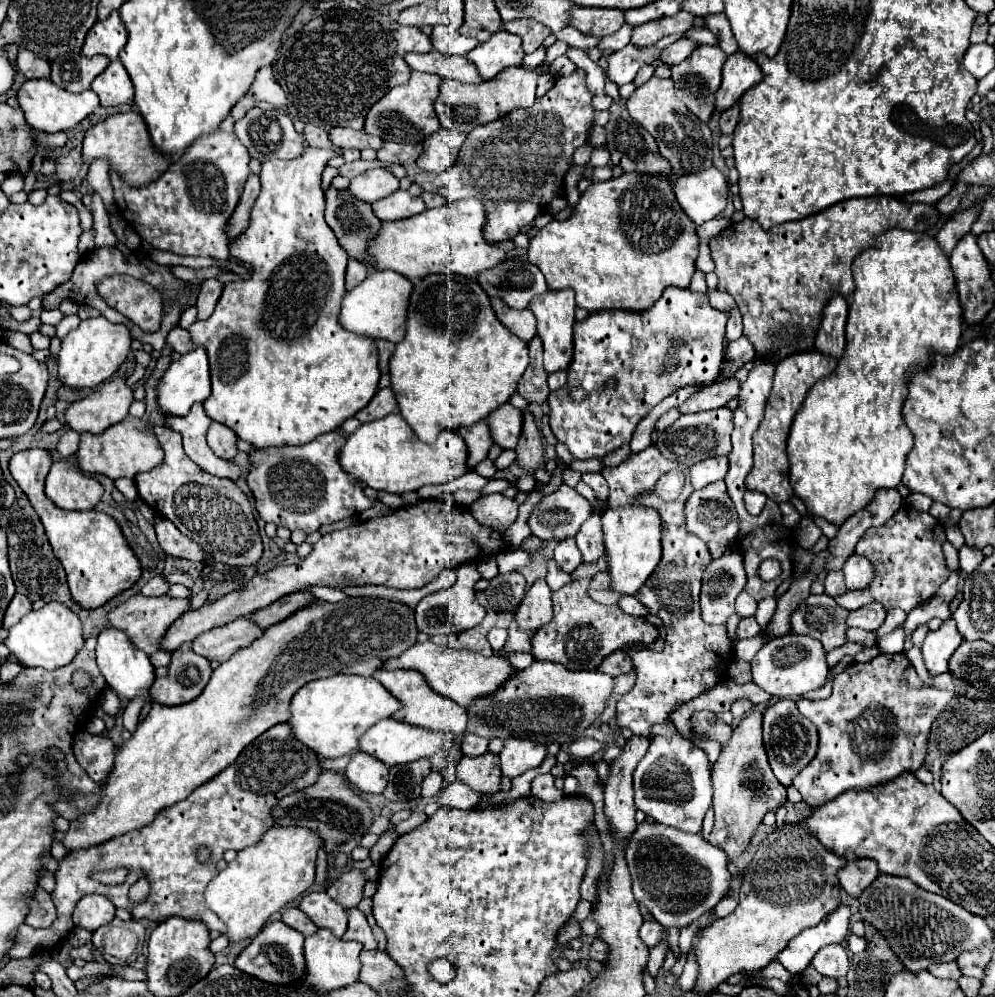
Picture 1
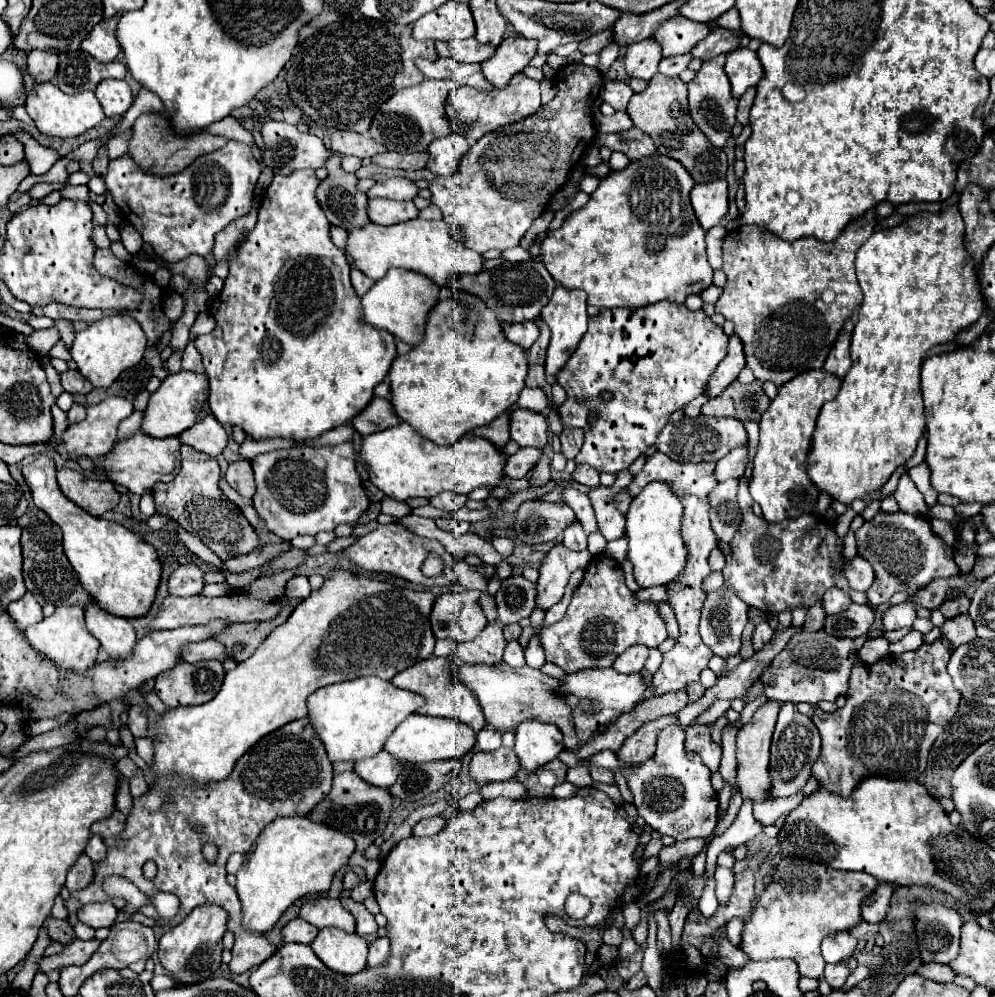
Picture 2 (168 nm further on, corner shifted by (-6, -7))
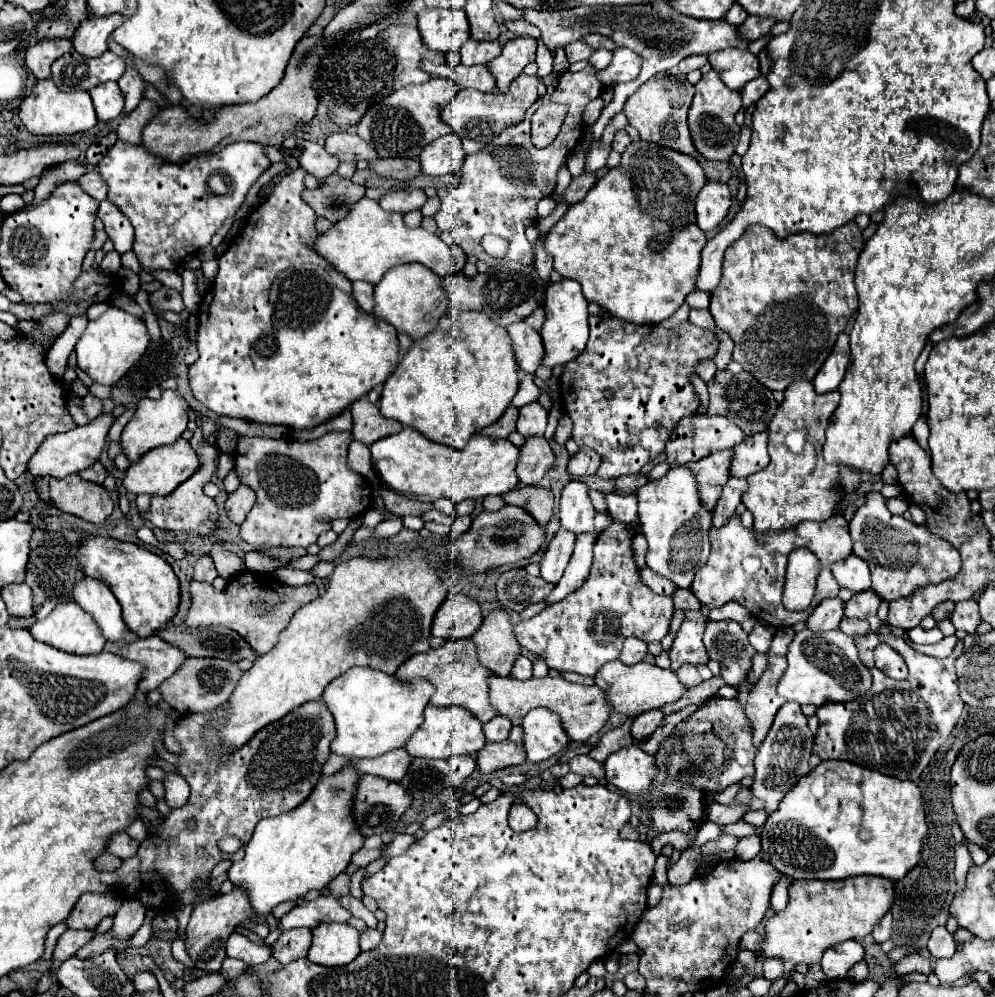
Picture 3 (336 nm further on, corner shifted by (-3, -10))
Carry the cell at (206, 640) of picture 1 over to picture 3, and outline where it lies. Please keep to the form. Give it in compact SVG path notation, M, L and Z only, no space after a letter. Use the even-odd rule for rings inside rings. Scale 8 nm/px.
M159 636L139 638L123 646L119 654L123 658L145 664L145 672L139 682L141 692L153 692L163 680L173 676L173 672L177 672L187 660L185 652L181 652L175 644L159 640Z

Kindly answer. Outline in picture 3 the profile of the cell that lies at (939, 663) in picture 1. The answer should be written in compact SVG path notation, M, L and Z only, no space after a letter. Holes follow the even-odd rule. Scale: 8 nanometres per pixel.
M965 600L965 602L957 602L951 618L953 626L957 630L963 630L967 634L973 634L977 632L977 626L979 626L979 608L977 608L977 602L975 600Z

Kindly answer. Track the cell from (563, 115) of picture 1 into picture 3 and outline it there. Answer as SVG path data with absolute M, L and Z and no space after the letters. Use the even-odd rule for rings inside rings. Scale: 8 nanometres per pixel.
M587 66L581 72L563 72L559 76L555 92L551 94L551 100L569 106L569 112L561 126L561 132L547 148L539 150L531 144L531 122L525 118L521 124L503 130L483 150L467 154L461 168L461 182L455 188L437 188L437 196L441 200L441 208L435 214L439 232L451 234L453 242L461 246L467 256L485 260L491 266L501 262L501 258L491 258L483 250L481 240L485 234L499 234L509 242L507 254L503 258L505 262L515 260L525 266L533 264L533 252L531 244L525 238L525 228L537 222L537 202L543 196L553 194L559 168L567 162L567 156L577 148L583 136L581 114L587 102L597 98L601 90L603 84L597 80L597 70L593 66Z

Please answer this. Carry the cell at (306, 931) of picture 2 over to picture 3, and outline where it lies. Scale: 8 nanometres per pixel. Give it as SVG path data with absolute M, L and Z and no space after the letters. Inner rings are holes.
M297 928L297 930L285 930L279 936L279 940L271 946L271 950L281 964L289 964L297 958L305 958L309 946L311 946L311 930Z

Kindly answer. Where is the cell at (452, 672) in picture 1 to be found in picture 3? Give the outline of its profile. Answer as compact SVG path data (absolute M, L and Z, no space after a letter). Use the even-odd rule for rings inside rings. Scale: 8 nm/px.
M491 676L489 678L489 702L497 710L499 716L509 718L511 722L519 722L529 710L533 708L549 708L561 718L561 724L565 728L565 734L573 742L585 742L593 734L597 734L603 724L607 722L611 710L605 704L603 692L597 686L581 686L567 682L565 678L529 678L529 680L517 680L517 678L503 678L503 676Z

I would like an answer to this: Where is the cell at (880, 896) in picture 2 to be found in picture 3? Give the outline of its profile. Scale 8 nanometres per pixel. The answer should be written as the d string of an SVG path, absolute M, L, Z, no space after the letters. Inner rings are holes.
M887 912L887 914L879 920L877 928L873 928L871 934L873 934L873 938L875 938L877 944L881 944L883 940L889 940L889 938L891 938L891 912Z

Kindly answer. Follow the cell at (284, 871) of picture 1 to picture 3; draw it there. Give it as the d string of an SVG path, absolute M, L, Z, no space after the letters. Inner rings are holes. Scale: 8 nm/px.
M353 766L333 774L321 776L311 796L291 812L275 818L265 818L257 824L253 838L245 846L245 858L233 862L229 880L243 888L259 922L255 934L265 938L269 934L267 918L273 908L283 902L293 902L309 890L323 890L341 872L345 872L351 856L363 848L363 836L351 818L351 798L359 774Z

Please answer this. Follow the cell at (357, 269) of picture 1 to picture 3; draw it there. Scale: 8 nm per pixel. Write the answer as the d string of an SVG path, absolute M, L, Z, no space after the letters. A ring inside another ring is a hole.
M353 282L353 296L365 312L371 312L371 308L373 308L373 286L371 284Z

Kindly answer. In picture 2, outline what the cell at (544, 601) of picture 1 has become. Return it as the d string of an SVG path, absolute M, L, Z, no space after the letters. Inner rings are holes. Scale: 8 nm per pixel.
M556 543L546 553L540 567L536 607L548 611L552 605L556 605L564 595L570 575L580 567L588 567L590 559L592 559L590 551L572 551L562 543Z

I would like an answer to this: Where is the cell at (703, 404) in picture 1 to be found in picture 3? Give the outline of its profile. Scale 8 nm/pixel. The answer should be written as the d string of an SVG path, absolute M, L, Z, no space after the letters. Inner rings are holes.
M729 370L725 372L717 372L715 380L709 382L709 416L729 416L731 422L735 422L745 436L753 436L757 432L767 430L775 410L777 410L777 402L773 398L773 394L769 392L769 388L765 388L761 382L757 382L751 374L741 372L741 374L731 374Z

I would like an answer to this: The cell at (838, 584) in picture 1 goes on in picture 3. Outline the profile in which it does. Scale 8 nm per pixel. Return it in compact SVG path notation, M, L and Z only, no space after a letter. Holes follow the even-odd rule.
M829 598L823 600L813 614L807 618L807 628L815 630L815 632L823 632L823 630L837 630L839 622L845 616L845 604L841 598Z

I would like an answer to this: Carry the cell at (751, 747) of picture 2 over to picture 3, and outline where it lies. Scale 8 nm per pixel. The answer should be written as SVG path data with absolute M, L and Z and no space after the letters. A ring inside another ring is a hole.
M769 654L769 666L763 672L763 676L759 678L759 682L755 684L755 688L749 694L745 712L749 716L751 728L753 728L753 746L755 750L761 748L761 740L765 740L777 710L783 706L785 700L781 700L781 696L777 696L775 688L777 682L781 678L781 674L787 668L787 660L785 656L775 656Z

